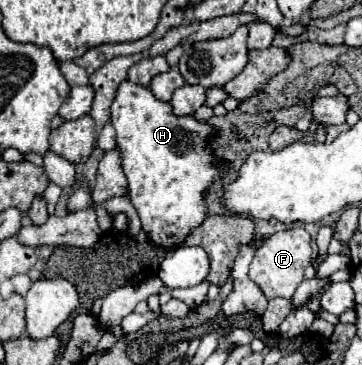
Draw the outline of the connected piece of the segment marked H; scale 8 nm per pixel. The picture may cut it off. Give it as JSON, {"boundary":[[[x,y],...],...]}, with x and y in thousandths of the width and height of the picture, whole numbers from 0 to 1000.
{"boundary":[[[365,225],[331,230],[304,301],[309,301],[309,345],[320,356],[320,400],[337,422],[337,466],[354,493],[343,542],[359,548],[365,564],[376,570],[392,608],[392,630],[403,636],[420,668],[459,685],[497,679],[514,647],[564,608],[575,515],[635,455],[624,438],[602,433],[575,400],[575,373],[597,373],[602,351],[580,345],[575,334],[552,334],[536,318],[486,318],[475,307],[470,279],[448,279],[425,268],[414,241]]]}

